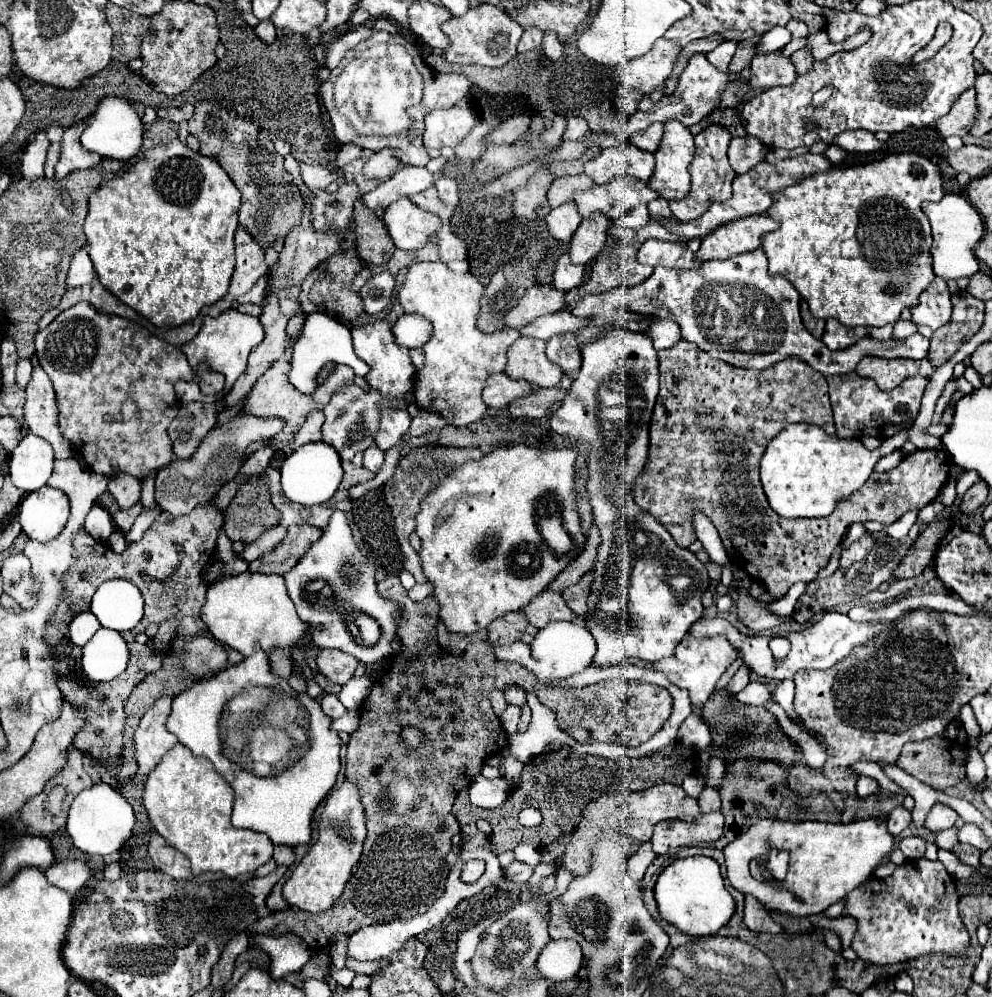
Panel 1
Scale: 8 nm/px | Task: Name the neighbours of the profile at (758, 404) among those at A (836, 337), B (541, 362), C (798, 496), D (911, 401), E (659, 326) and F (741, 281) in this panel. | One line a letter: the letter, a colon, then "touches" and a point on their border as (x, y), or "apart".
A: apart
B: apart
C: touches (763, 488)
D: touches (830, 405)
E: touches (671, 346)
F: touches (754, 368)

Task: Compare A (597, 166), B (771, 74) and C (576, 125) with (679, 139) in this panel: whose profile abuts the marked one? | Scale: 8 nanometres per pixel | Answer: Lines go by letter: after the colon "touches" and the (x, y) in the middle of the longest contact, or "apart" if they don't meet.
A: touches (654, 167)
B: apart
C: apart

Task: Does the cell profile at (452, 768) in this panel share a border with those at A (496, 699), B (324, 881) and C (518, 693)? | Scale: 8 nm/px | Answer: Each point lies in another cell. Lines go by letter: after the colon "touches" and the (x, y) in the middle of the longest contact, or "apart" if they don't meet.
A: touches (489, 700)
B: touches (358, 859)
C: touches (517, 685)

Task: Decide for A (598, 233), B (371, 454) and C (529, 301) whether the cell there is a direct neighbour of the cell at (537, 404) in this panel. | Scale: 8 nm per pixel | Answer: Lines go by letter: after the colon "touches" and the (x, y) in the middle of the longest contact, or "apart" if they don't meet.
A: apart
B: apart
C: apart

